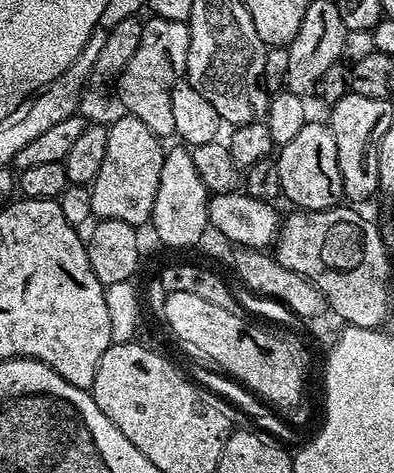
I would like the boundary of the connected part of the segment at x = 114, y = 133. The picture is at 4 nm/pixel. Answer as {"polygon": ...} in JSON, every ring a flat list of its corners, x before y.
{"polygon":[[126,114,120,116,120,120,107,129,109,142,105,162,101,162,101,170,89,186,91,214,99,220,120,220,138,226,151,219,165,148,159,145,162,144,160,137,155,136,141,118]]}

